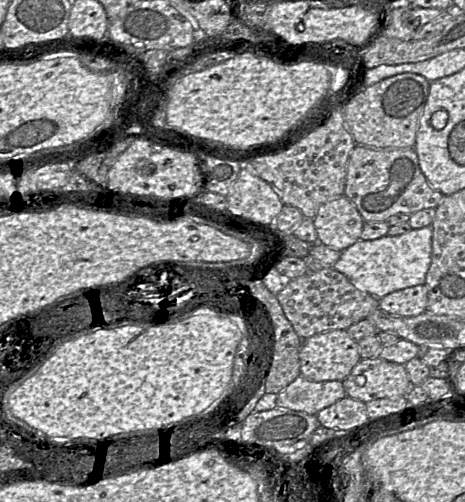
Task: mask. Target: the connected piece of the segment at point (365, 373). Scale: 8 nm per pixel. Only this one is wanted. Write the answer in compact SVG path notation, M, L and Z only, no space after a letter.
M380 357L361 359L342 384L347 397L365 403L381 398L406 397L411 386L404 364Z

